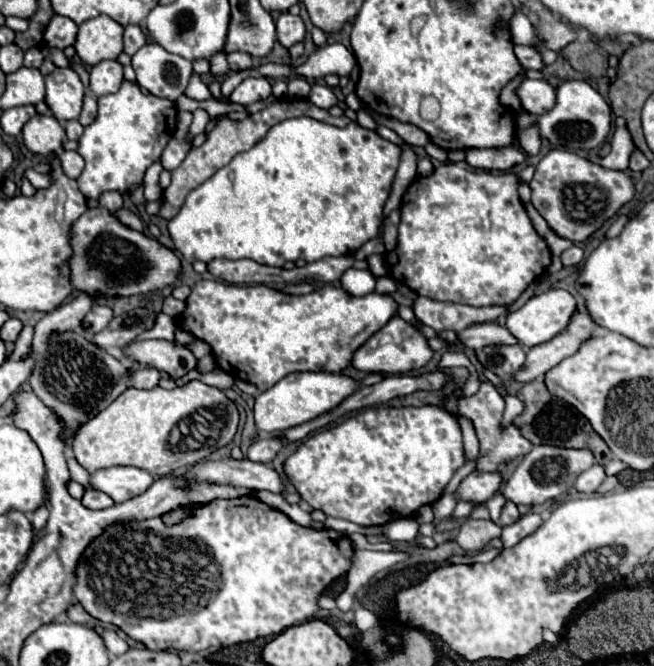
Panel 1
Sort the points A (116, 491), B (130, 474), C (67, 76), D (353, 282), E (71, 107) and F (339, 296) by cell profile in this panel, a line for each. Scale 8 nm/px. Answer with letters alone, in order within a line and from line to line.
A B
C E
D
F

